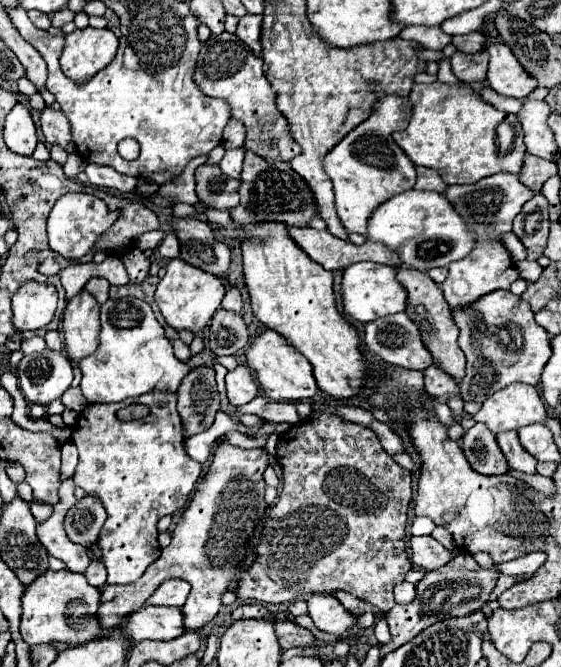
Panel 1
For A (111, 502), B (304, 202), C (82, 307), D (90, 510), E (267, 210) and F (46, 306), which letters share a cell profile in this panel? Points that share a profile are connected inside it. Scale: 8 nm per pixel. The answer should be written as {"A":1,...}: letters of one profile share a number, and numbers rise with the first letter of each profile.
{"A":1,"B":2,"C":3,"D":4,"E":2,"F":5}

